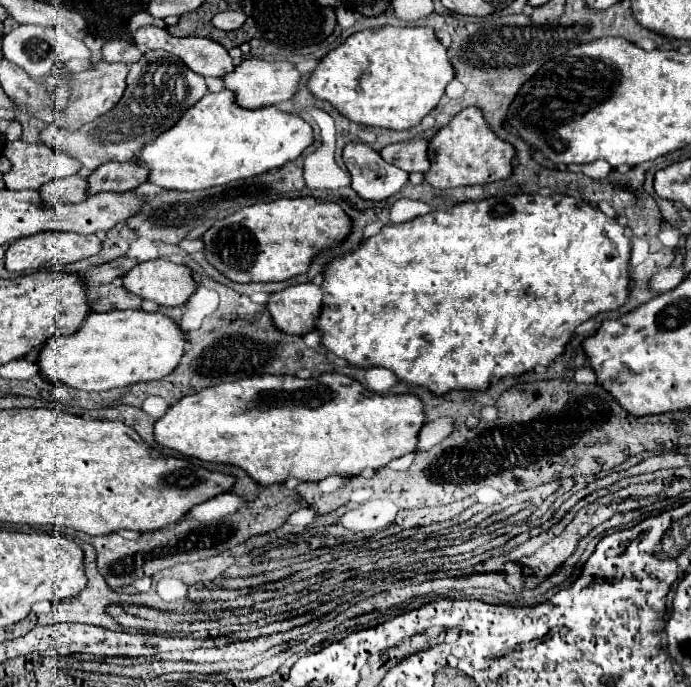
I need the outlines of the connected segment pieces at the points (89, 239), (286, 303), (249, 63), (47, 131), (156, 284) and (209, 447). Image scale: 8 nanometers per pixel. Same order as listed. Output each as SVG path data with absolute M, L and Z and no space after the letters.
M43 232L13 242L5 252L5 268L9 272L29 272L43 268L45 264L71 264L89 258L99 250L101 250L101 240L97 236L79 236L71 232Z
M295 284L281 292L273 292L267 310L277 330L283 334L305 334L315 326L315 314L323 302L323 290L315 284Z
M247 58L235 66L233 72L225 74L221 80L227 90L235 94L235 102L243 108L265 108L277 102L289 100L297 92L301 74L293 68L291 62L267 62L257 58Z
M149 50L129 66L127 90L113 110L83 124L75 132L67 132L57 124L47 124L39 132L39 140L55 152L79 160L89 170L105 162L129 162L135 152L167 130L167 126L173 126L185 110L203 98L203 94L207 94L203 76L189 70L183 60L167 50Z
M163 258L135 264L127 274L123 274L121 280L123 280L123 288L127 292L141 296L143 300L153 300L159 306L183 306L195 290L195 280L193 280L189 268L175 264L171 260L163 260Z
M263 374L223 382L181 398L157 420L153 436L163 448L175 450L189 458L243 468L257 484L271 486L289 478L319 482L327 476L359 476L365 468L379 470L393 458L415 452L417 434L423 424L423 404L411 394L381 396L343 374L321 374L309 380L297 376Z

